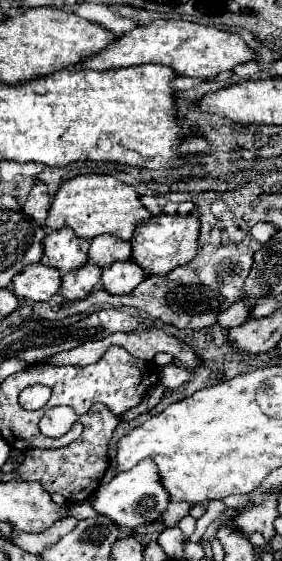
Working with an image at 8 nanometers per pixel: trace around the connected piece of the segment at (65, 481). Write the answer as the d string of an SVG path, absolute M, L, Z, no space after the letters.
M94 405L90 413L80 417L80 423L84 425L82 435L70 443L68 447L62 447L58 451L38 451L30 449L26 451L24 463L16 469L20 479L24 481L40 481L42 487L48 493L60 493L70 503L82 503L88 501L94 491L98 489L98 483L102 481L110 461L108 461L108 443L112 439L112 433L120 419L108 411L108 407Z

